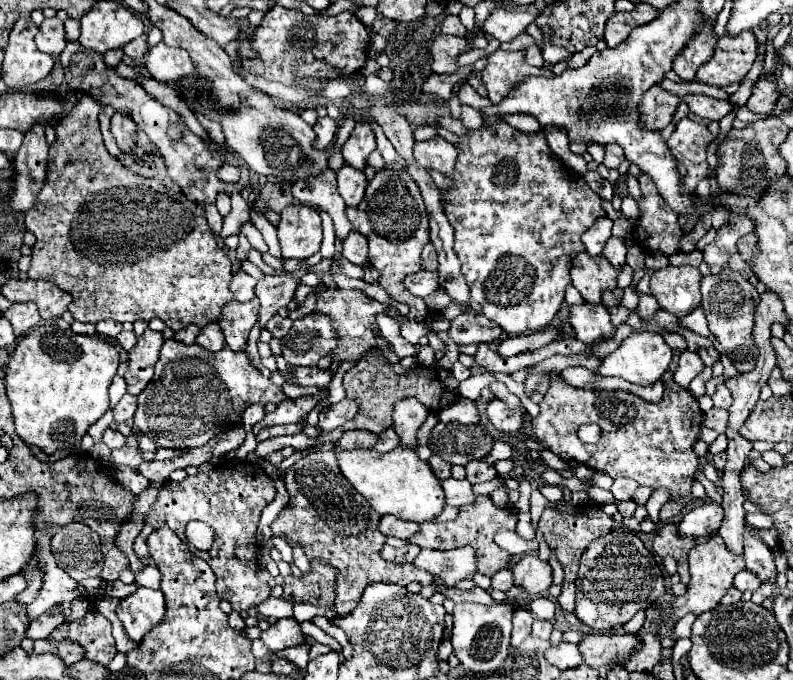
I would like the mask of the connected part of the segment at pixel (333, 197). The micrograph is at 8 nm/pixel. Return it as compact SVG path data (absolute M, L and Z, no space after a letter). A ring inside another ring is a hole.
M328 168L322 176L298 180L292 186L292 196L298 202L312 202L320 210L328 212L334 220L336 238L346 238L352 232L352 222L346 218L346 204L336 190L336 174Z

